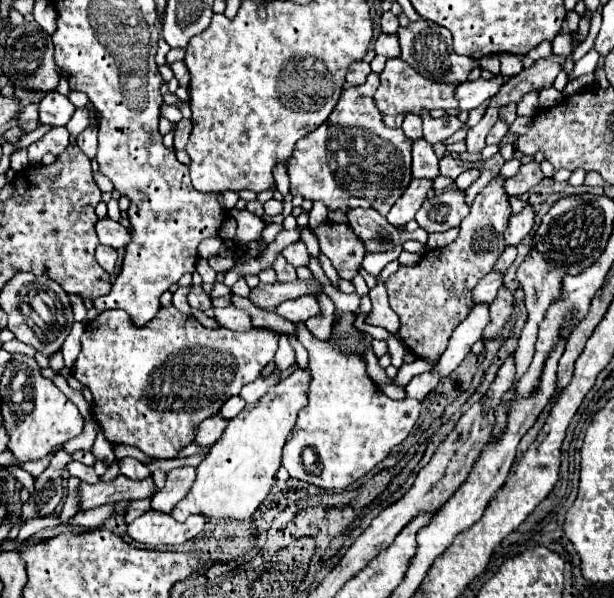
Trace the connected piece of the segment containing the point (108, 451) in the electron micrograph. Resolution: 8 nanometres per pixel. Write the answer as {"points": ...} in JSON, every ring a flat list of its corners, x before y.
{"points":[[99,423,95,425,95,429,97,429,97,439,95,439,95,445,93,445,91,451,93,451,99,459,107,459,107,463,113,463,115,453,113,453,113,449,111,449,111,445,105,443,105,437,103,437,103,431,99,429]]}

